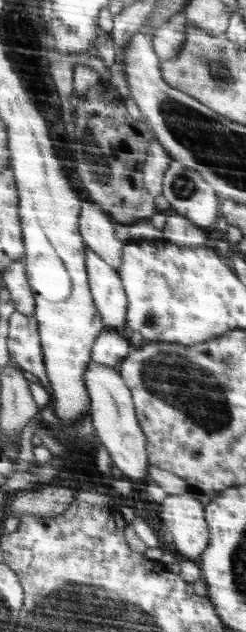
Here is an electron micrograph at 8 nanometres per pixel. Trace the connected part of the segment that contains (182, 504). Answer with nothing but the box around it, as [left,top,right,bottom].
[160,495,210,560]

